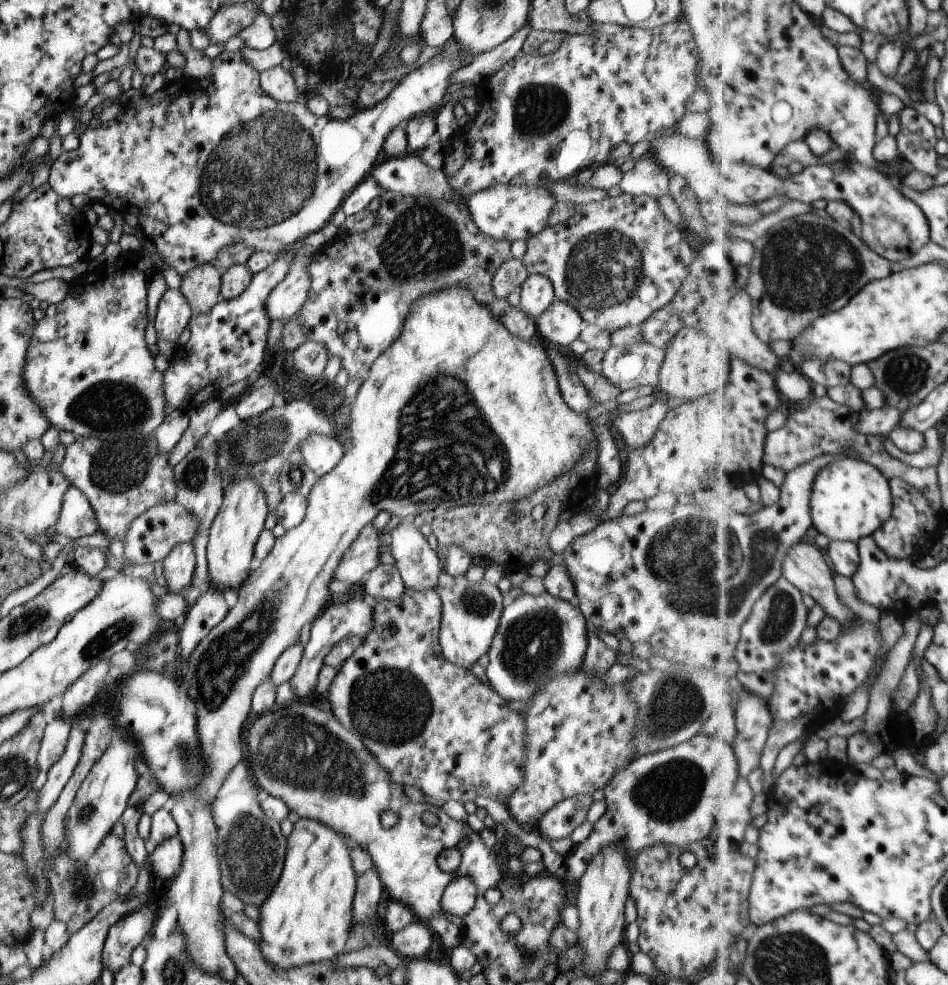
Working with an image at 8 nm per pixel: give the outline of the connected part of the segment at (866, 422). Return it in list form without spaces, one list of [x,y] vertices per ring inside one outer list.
[[[888,405],[876,410],[866,410],[855,430],[862,436],[888,437],[896,427],[900,427],[904,414],[902,410]]]

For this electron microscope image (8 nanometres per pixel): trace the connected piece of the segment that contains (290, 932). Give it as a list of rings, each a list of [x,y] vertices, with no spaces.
[[[300,818],[287,838],[286,854],[281,872],[272,894],[260,905],[260,942],[258,948],[266,962],[274,968],[290,968],[332,961],[345,952],[345,944],[353,924],[353,900],[355,897],[357,874],[350,858],[352,844],[345,836],[334,832],[330,826],[320,824],[310,818]]]

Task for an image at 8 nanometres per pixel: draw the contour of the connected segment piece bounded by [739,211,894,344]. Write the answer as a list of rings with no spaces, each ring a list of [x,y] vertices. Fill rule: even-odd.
[[[810,212],[808,215],[788,218],[769,229],[766,236],[759,238],[755,244],[756,260],[739,281],[754,298],[754,326],[758,336],[768,344],[780,340],[793,343],[817,318],[844,310],[865,286],[894,273],[891,260],[880,256],[863,237],[856,236],[848,226],[825,212]]]

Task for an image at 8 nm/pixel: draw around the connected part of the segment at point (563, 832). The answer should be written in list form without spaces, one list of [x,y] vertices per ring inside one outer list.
[[[574,796],[567,798],[550,808],[539,822],[539,833],[543,839],[562,839],[570,837],[572,832],[587,819],[592,796]]]

